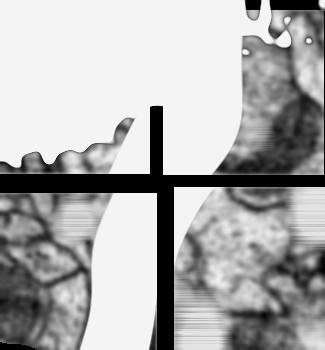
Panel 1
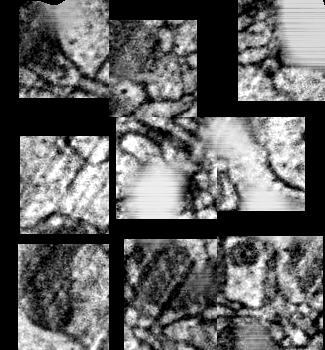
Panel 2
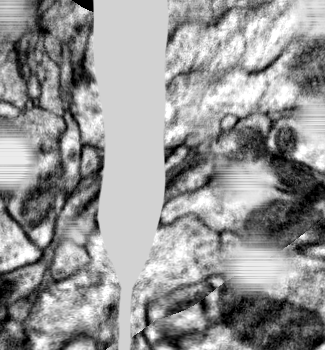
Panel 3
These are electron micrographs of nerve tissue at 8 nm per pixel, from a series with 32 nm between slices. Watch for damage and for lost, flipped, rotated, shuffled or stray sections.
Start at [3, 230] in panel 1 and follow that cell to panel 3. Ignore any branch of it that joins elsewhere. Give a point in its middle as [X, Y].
[71, 146]

